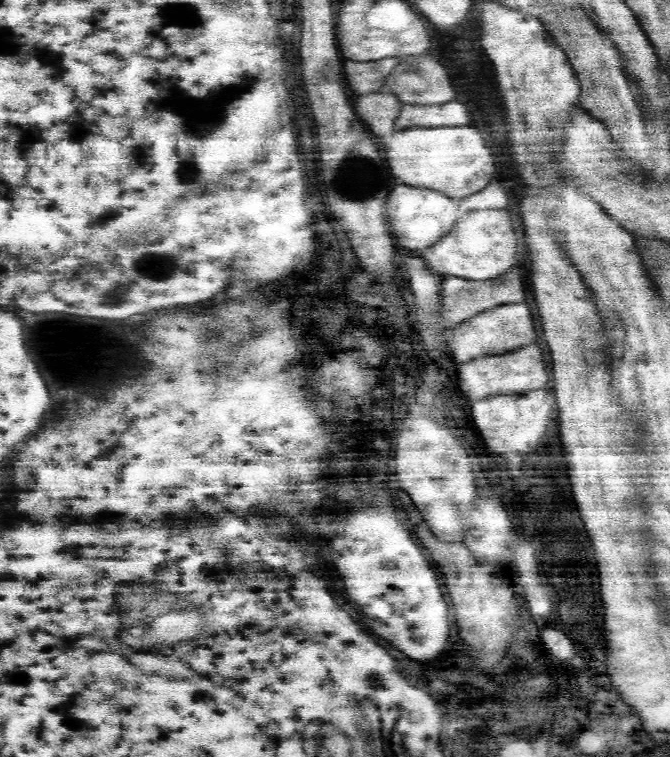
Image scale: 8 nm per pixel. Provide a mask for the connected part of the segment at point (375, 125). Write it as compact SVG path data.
M374 92L358 96L354 102L354 112L370 134L390 136L394 132L394 122L402 106L404 104L394 94Z

